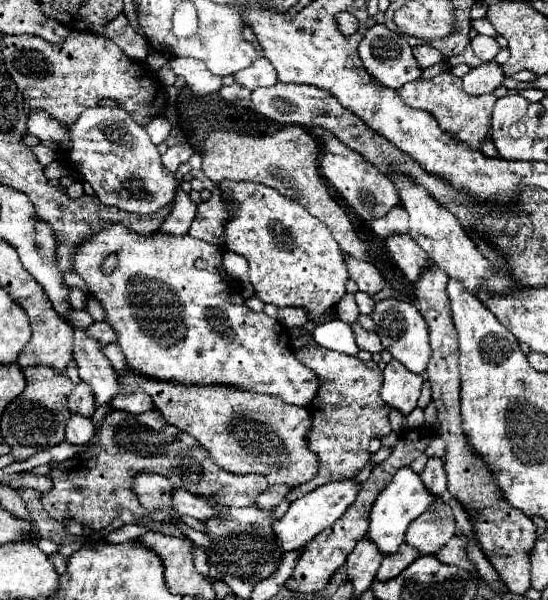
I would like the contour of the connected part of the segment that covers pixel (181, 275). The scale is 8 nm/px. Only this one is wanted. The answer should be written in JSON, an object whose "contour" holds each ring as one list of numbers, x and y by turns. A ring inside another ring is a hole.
{"contour":[[110,226,106,230,102,230,100,234,96,234,94,238,86,240,84,244,80,244,76,248,76,254,74,254,74,272,80,274,86,284,90,286,90,292,94,298,98,298,108,314,106,322,118,332,118,346,122,348,124,356,126,356,126,362,128,362,128,368,134,370,136,374,140,376,146,376,146,378,154,378,154,380,160,380,160,382,176,382,176,384,200,384,200,386,234,386,234,388,240,388,240,390,250,390,250,392,260,392,260,394,270,394,270,396,278,396,282,398,282,402,286,404,294,404,294,406,302,406,306,408,316,392,318,392,318,384,320,380,316,378,316,374,306,368,304,364,298,364,298,360,294,358,294,352,292,352,292,344,290,344,290,338,284,336,284,330,280,326,280,322,276,318,270,318,266,316,264,312,250,312,246,306,244,306,244,296,240,294,240,288,236,282,232,282,232,278,226,274,224,266,222,266,222,252,214,246,214,244,208,244,204,240,198,240,198,238,182,238,182,236,166,236,166,234,150,234,150,236,140,236,140,234,130,234,124,226],[110,254,116,254,118,256,118,264,114,268,114,272,110,274,104,274,102,272,102,264,106,260,106,256],[202,258,208,262,208,266,204,270,198,270,194,266,194,262]]}

